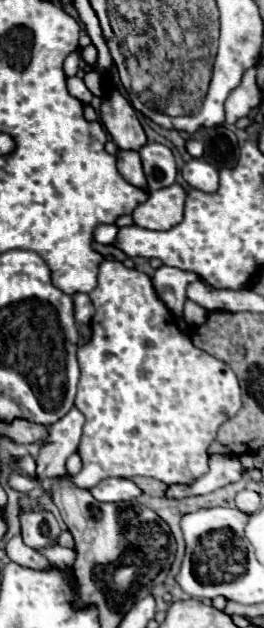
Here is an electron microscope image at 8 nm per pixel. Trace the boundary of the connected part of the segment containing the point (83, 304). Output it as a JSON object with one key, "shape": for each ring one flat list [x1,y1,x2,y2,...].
{"shape":[[74,294,74,312,76,312,76,322,78,324,88,324,94,316,94,306,90,302,88,294]]}

